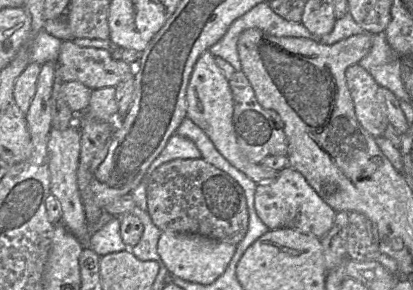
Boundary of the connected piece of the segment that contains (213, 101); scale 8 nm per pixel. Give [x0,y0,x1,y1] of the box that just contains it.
[187,50,279,184]

